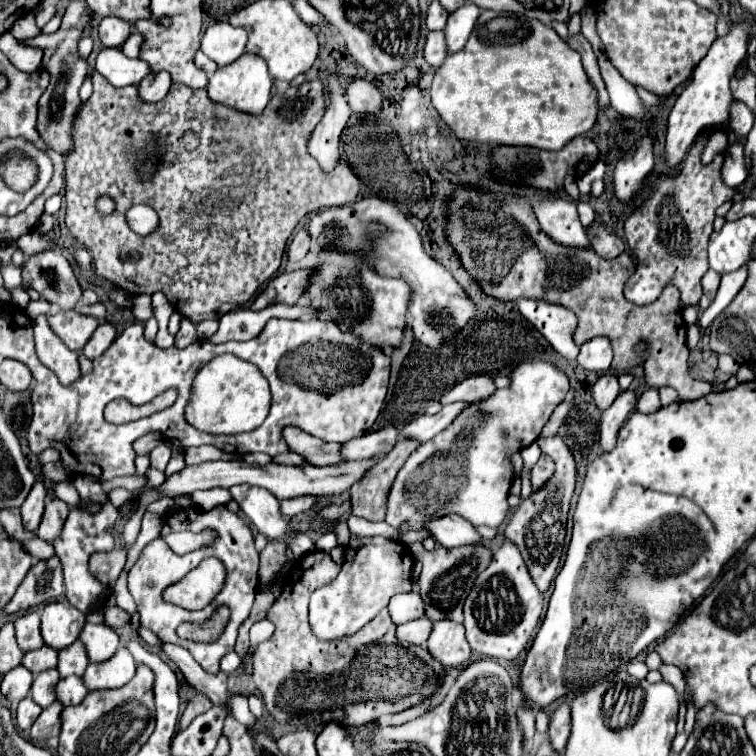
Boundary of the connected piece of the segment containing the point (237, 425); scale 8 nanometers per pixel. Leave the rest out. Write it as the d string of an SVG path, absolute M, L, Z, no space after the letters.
M233 354L215 356L201 368L193 382L193 396L185 408L185 418L195 428L209 434L237 434L247 432L263 424L269 414L271 392L261 370L243 358Z

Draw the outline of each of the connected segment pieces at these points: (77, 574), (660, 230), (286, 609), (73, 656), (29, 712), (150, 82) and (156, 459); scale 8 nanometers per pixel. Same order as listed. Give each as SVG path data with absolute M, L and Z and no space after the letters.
M75 476L73 484L81 496L81 502L103 502L101 512L97 512L95 516L85 514L83 510L71 508L61 534L57 536L57 540L53 540L53 548L55 554L59 556L61 564L63 564L63 576L65 576L65 598L79 608L81 612L89 612L91 608L103 608L105 602L111 596L111 590L107 584L103 584L99 578L95 578L89 572L89 556L95 552L111 552L115 548L115 536L113 536L113 524L117 520L117 510L115 506L109 502L109 498L103 494L101 484L97 480L93 480L93 476Z
M709 130L701 132L681 162L681 168L675 174L661 174L651 186L651 196L635 204L625 220L625 240L629 240L629 248L637 256L637 270L625 284L625 298L629 302L649 304L667 284L679 288L683 306L697 306L703 294L701 278L707 272L707 242L713 230L715 210L739 192L739 188L727 186L721 178L723 152L711 164L701 162L709 138Z
M321 550L309 552L307 556L303 556L299 564L295 564L285 574L281 596L267 612L267 618L275 624L275 632L267 642L259 644L253 654L253 682L263 696L265 708L281 726L289 726L289 724L293 728L323 726L329 720L339 720L345 726L369 726L385 714L397 714L403 708L421 704L427 698L435 698L435 702L439 700L439 688L443 686L445 674L435 674L433 676L435 682L431 682L427 672L431 668L397 642L397 634L395 634L397 626L393 624L387 608L381 610L371 622L367 622L367 626L363 626L357 634L347 636L345 640L319 642L313 636L307 608L311 592L313 588L319 588L321 584L329 582L335 574L339 573L339 570L341 566L333 562L333 558L327 552Z
M77 638L71 646L59 650L59 664L57 664L57 670L61 674L61 678L65 676L83 676L85 668L89 664L89 656L85 652L85 644Z
M29 696L23 698L19 702L19 706L17 706L17 724L19 724L19 728L21 730L29 730L33 726L33 722L39 718L41 710L43 708L39 704L35 704Z
M157 72L157 74L149 74L139 82L139 100L141 102L159 102L167 96L171 86L171 76L167 72Z
M159 444L157 448L153 448L153 450L151 450L149 458L151 458L151 468L165 472L167 462L169 462L169 458L171 458L171 448L167 448L167 446Z

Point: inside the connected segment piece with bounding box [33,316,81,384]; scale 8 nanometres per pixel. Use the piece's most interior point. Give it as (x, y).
(50, 350)

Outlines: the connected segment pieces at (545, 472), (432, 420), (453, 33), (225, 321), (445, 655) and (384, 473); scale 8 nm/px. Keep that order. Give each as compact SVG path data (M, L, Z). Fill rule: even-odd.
M541 454L539 462L533 466L531 470L531 480L533 480L533 488L537 490L539 486L545 484L545 480L553 474L553 460L547 454Z
M453 402L443 406L437 414L429 416L423 414L417 420L413 420L411 424L407 424L403 428L403 436L417 436L417 440L427 442L431 438L435 438L435 434L443 432L445 428L449 428L449 424L467 408L467 402Z
M465 4L461 6L457 12L453 12L447 20L447 26L445 26L445 38L447 38L447 46L449 46L449 52L457 52L465 46L477 18L481 16L481 8L475 6L475 4Z
M269 306L261 312L253 312L249 308L237 308L233 312L227 312L221 316L219 320L219 330L213 334L213 338L209 338L209 342L213 344L221 344L221 342L229 342L229 340L249 340L255 338L261 328L267 324L267 320L271 318L305 318L317 317L319 308L313 306Z
M439 620L433 624L427 648L443 666L463 666L471 658L471 648L465 638L465 626L453 620Z
M413 438L397 440L395 448L387 456L383 456L369 472L365 472L359 482L355 482L355 486L351 488L353 514L363 516L367 520L385 520L387 496L393 486L393 480L403 468L405 460L411 456L411 452L419 446L421 442Z

